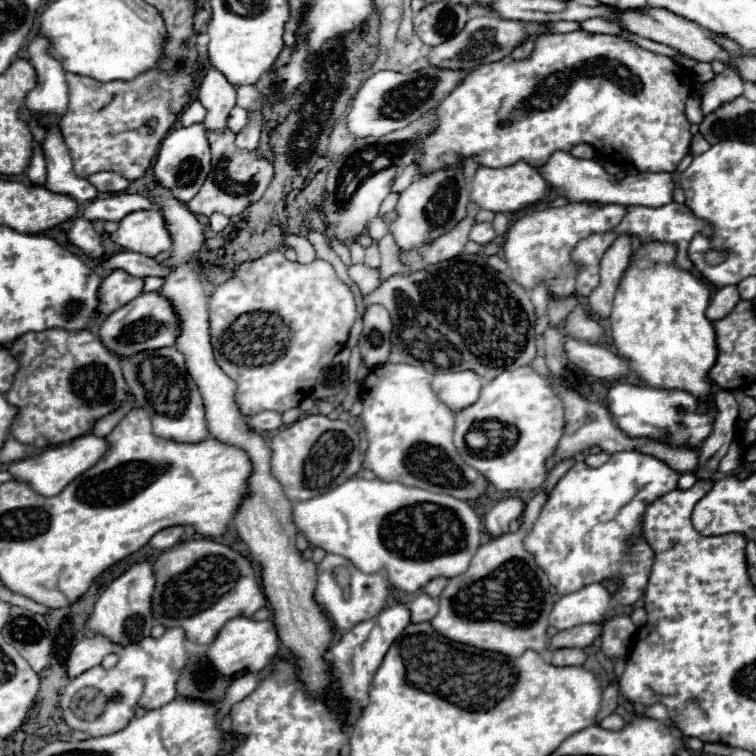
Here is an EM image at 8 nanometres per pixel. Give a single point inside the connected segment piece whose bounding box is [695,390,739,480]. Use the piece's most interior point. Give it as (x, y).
(716, 445)

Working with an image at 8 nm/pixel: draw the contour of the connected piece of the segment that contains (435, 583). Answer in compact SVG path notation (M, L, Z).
M437 578L437 580L431 580L427 586L425 586L425 594L429 594L429 596L433 596L433 598L437 598L441 592L443 592L443 588L447 586L447 580L445 578Z

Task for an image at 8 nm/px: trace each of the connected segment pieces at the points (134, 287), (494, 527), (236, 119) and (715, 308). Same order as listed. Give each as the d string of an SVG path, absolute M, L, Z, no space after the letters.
M113 270L101 284L101 312L107 316L143 292L143 278L129 276L125 270Z
M509 496L509 498L495 502L485 514L485 530L491 536L505 534L509 530L509 522L519 520L523 510L525 510L525 504L517 496Z
M235 106L227 118L227 126L233 130L233 132L239 132L243 126L245 126L245 120L247 120L247 110Z
M737 286L721 288L721 290L717 290L717 294L711 298L705 316L707 316L711 322L721 320L721 318L725 318L725 316L735 308L735 304L737 304L739 300L741 300L741 298L739 298L739 292L737 292Z

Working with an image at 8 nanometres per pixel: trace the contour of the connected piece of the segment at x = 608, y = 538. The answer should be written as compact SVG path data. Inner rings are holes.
M617 452L611 456L607 464L599 468L591 468L585 462L577 462L551 490L551 496L545 508L541 510L541 516L523 540L525 550L533 554L537 566L547 574L549 582L557 588L559 596L577 592L583 586L601 582L605 578L621 576L623 586L615 594L615 600L619 604L635 604L645 592L655 553L645 540L631 542L631 538L642 537L641 523L647 506L653 500L675 490L677 480L679 472L675 472L669 464L641 452Z

